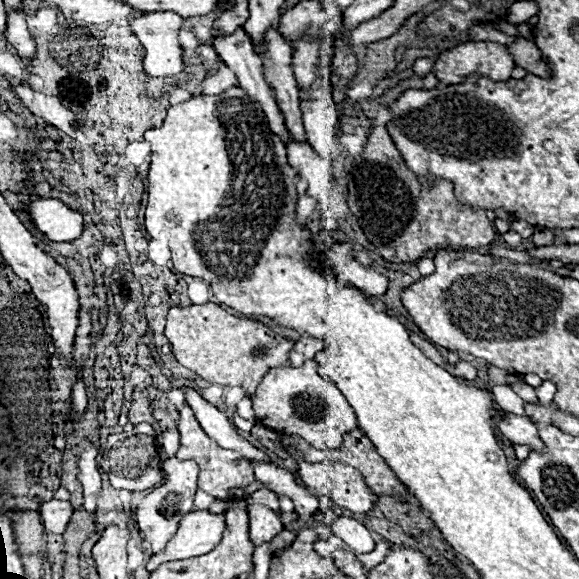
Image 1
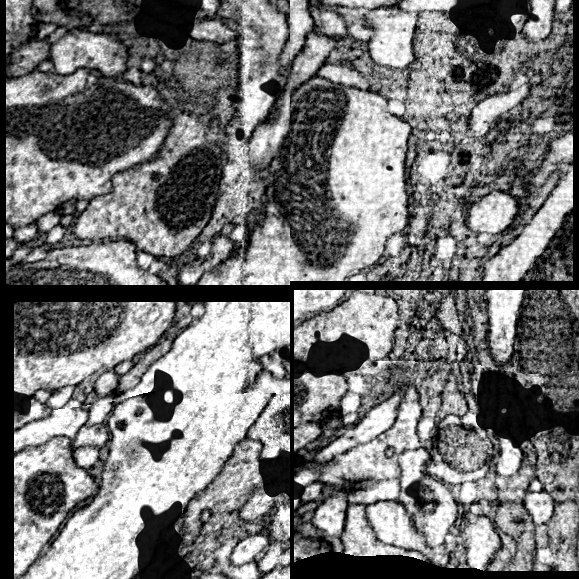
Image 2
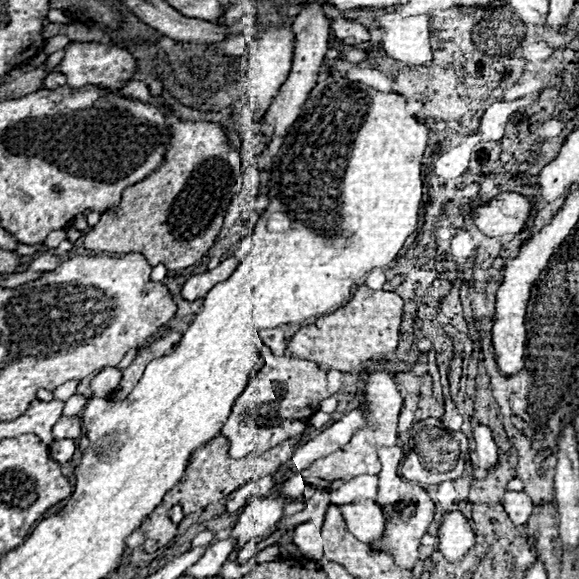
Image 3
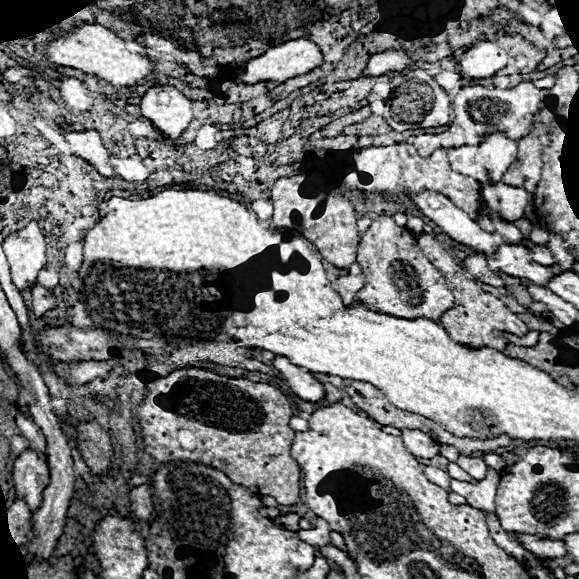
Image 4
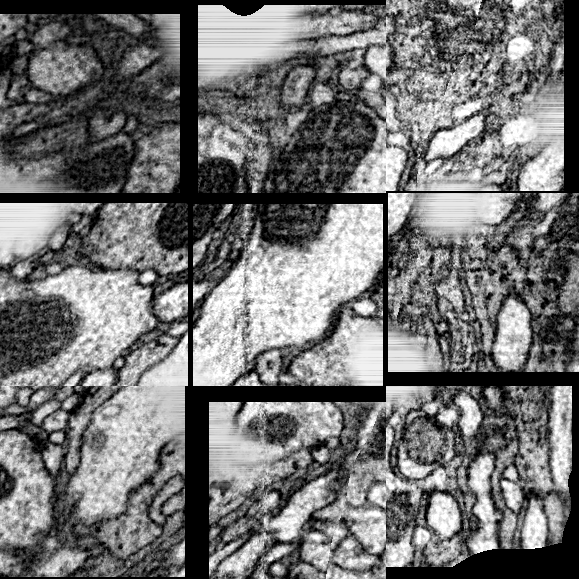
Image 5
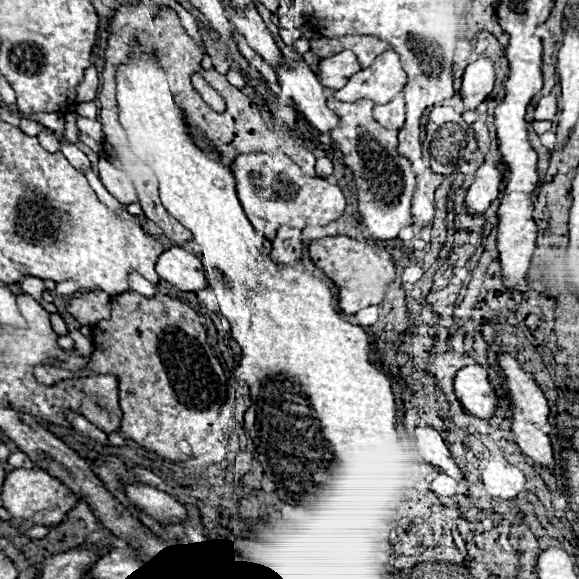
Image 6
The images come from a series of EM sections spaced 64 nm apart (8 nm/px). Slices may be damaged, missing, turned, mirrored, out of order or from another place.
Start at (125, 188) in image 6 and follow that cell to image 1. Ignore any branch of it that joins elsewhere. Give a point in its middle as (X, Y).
(462, 371)

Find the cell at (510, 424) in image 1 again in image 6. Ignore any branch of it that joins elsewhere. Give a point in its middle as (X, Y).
(92, 128)

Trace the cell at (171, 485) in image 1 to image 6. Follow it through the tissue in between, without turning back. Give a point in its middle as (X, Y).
(422, 27)

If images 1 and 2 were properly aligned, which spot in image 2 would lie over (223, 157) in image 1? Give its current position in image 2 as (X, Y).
(334, 148)

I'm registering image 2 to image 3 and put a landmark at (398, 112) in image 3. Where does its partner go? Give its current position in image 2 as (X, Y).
(379, 113)

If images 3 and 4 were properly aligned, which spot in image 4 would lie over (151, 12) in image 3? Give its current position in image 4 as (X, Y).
(56, 508)

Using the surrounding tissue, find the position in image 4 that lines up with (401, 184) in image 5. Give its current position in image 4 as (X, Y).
(143, 198)

